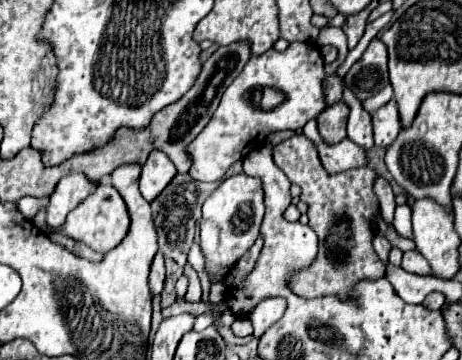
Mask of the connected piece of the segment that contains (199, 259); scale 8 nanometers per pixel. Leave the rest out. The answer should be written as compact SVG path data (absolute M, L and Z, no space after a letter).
M196 242L191 246L188 254L188 262L198 274L202 288L202 302L212 305L209 300L209 288L211 283L208 281L208 276L204 271L204 258L202 257L200 246Z

